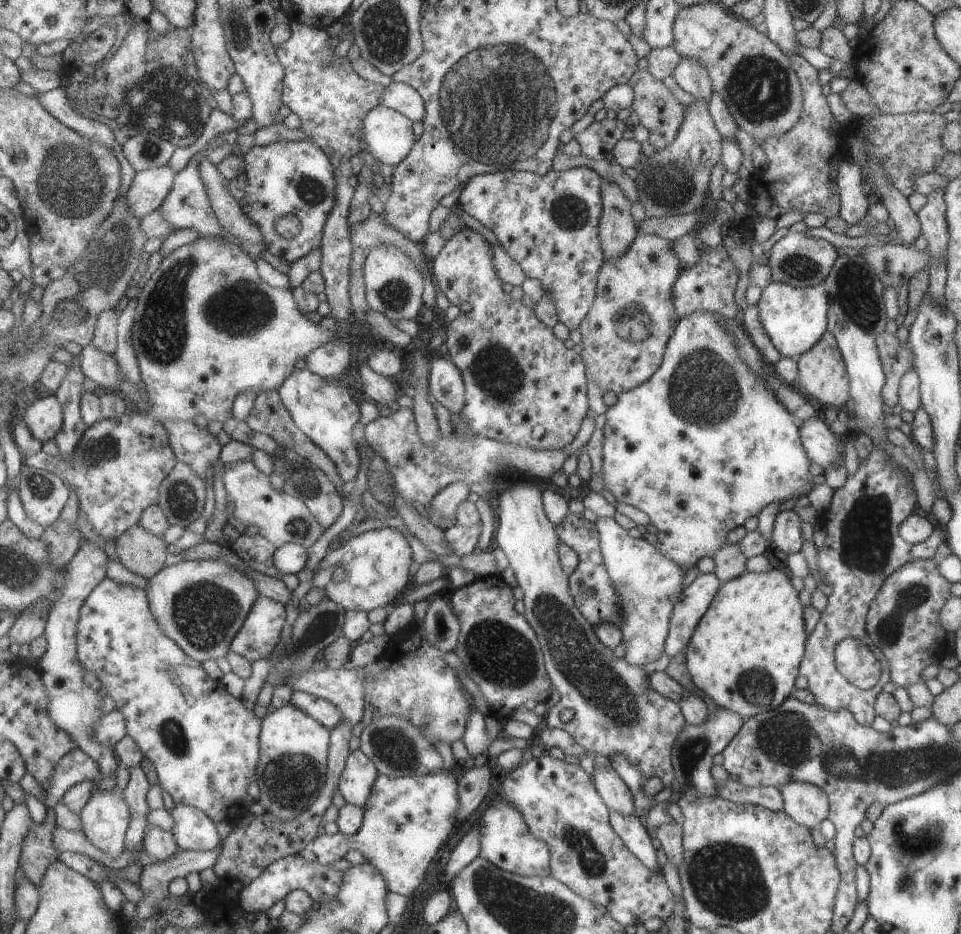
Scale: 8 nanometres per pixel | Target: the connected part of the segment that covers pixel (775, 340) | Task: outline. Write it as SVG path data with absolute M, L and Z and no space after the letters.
M771 280L762 288L756 305L765 332L782 357L797 358L826 331L828 296L822 282L800 289Z

